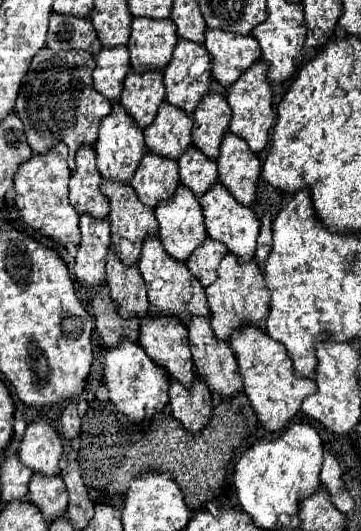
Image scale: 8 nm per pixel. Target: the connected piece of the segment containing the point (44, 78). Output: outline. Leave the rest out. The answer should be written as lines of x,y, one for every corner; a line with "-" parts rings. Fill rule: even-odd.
44,47
36,61
32,61
30,73
24,77
24,85
16,99
16,115
24,123
26,139
32,151
48,153
56,143
66,143
70,159
84,145
94,147
100,119
112,113
112,103
102,97
92,85
94,59
86,51
60,51
54,53

